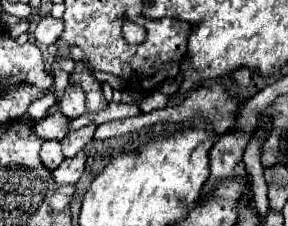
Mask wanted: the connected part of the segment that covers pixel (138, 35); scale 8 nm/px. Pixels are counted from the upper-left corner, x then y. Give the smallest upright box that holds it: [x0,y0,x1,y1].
[121,19,147,43]

